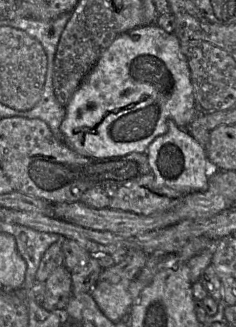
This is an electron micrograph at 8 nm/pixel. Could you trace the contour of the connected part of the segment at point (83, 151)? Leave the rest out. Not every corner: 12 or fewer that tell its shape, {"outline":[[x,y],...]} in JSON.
{"outline":[[119,34],[66,107],[76,153],[146,153],[197,114],[181,41]]}

